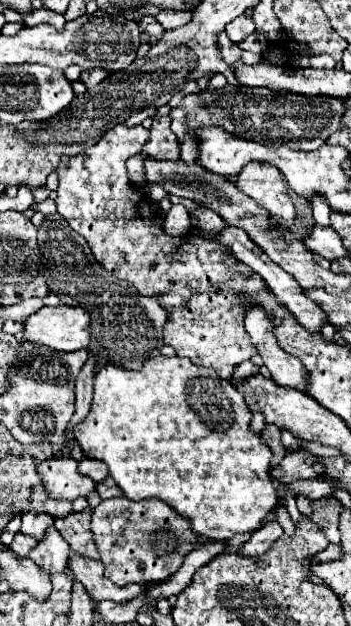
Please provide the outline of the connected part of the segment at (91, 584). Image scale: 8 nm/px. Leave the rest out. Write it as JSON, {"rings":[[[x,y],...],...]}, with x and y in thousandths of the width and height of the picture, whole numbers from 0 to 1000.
{"rings":[[[202,885],[191,907],[202,911],[208,923],[242,936],[242,942],[254,946],[254,952],[271,962],[322,958],[322,962],[350,965],[350,962],[379,958],[396,949],[413,949],[413,936],[396,936],[396,933],[368,933],[356,939],[316,933],[316,927],[305,927],[293,920],[293,898],[288,895],[259,895],[248,888]]]}

